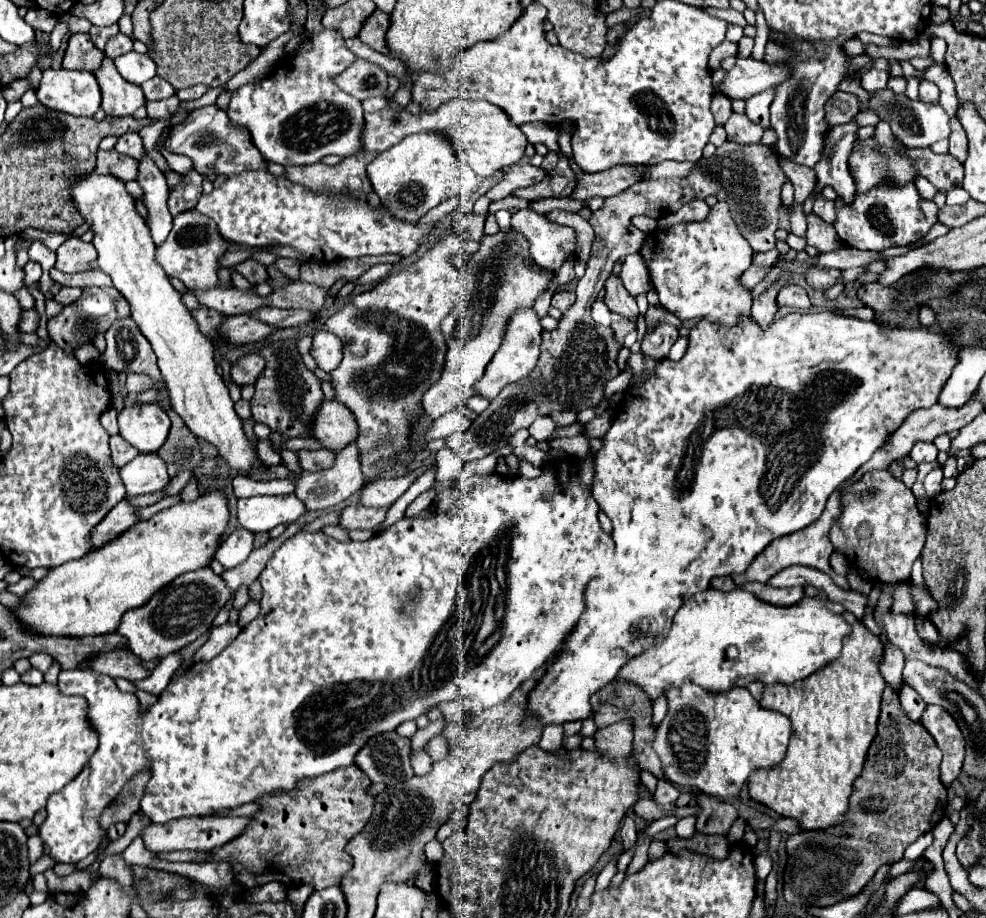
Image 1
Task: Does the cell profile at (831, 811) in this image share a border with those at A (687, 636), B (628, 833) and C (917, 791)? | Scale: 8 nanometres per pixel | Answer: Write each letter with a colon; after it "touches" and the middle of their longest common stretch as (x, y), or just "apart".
A: touches (825, 664)
B: apart
C: touches (861, 770)

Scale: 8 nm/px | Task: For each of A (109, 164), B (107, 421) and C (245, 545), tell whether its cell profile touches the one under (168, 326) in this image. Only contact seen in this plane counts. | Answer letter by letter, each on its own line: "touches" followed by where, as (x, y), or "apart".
A: touches (111, 175)
B: apart
C: apart

